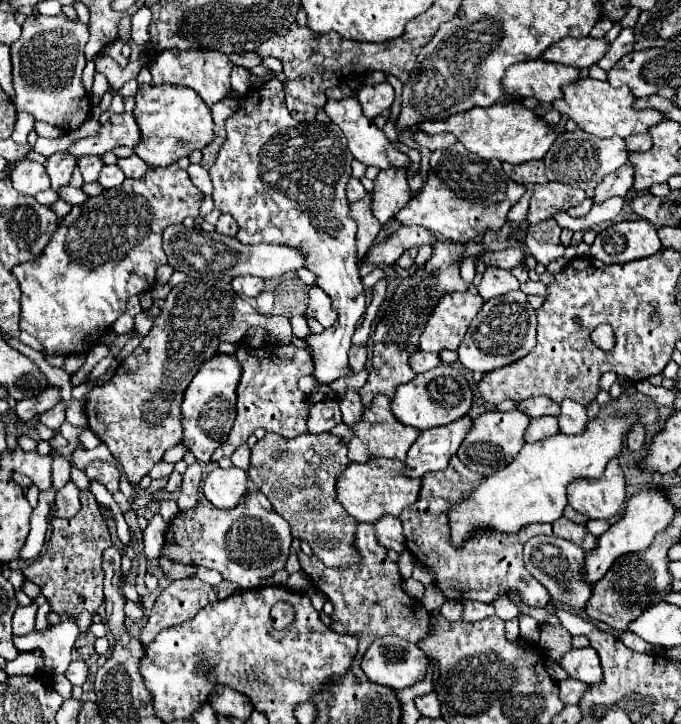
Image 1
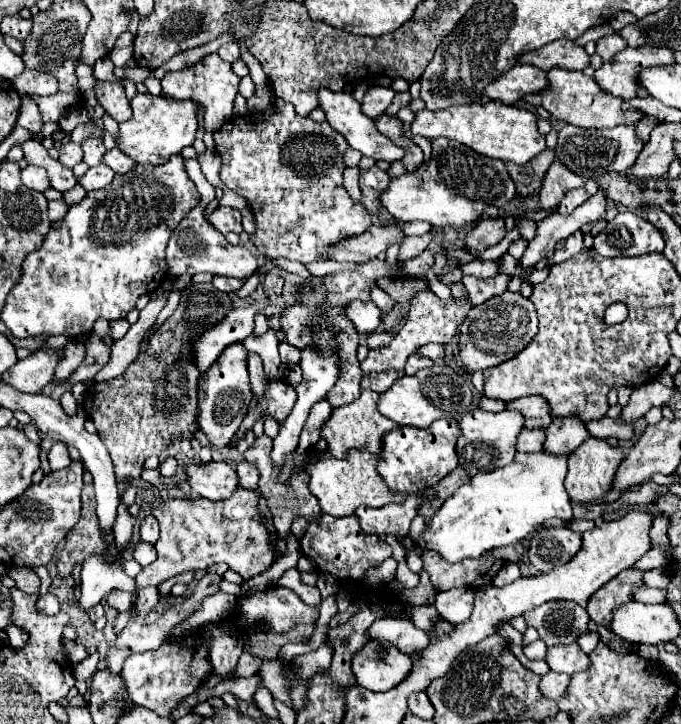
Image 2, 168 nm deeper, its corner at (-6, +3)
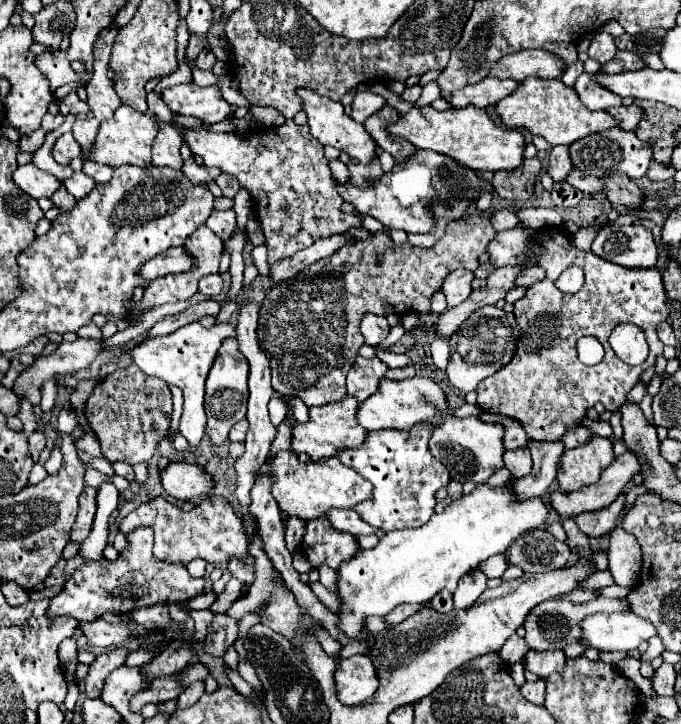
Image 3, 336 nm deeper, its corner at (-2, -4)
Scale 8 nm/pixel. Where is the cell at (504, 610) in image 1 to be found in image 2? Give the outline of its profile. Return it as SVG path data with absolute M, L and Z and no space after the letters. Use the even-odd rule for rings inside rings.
M557 600L525 612L523 618L529 626L533 626L539 632L539 638L547 646L557 646L571 644L581 634L585 634L589 614L585 608L579 608L579 604Z

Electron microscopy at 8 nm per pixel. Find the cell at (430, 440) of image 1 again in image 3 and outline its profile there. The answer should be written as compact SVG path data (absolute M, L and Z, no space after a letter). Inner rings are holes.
M419 423L409 431L371 431L361 447L337 453L347 467L355 469L373 485L373 499L355 505L357 515L371 527L383 531L417 529L433 515L435 493L449 483L449 471L429 453L427 439L431 427L431 423Z

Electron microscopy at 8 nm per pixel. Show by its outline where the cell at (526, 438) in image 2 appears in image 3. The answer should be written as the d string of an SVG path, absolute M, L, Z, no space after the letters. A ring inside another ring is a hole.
M521 447L521 449L513 449L513 451L505 451L503 455L503 461L505 461L505 467L509 469L509 473L513 477L525 477L527 473L531 473L531 453L527 447Z

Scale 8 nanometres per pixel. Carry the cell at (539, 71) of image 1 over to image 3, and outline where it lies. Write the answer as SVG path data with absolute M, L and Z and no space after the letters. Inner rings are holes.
M487 77L479 83L473 83L473 85L467 85L463 89L457 89L449 99L447 103L453 105L455 109L461 109L461 107L467 107L467 105L475 105L475 107L491 107L495 105L499 99L507 97L509 93L515 91L519 83L513 83L511 79L493 79L493 77Z

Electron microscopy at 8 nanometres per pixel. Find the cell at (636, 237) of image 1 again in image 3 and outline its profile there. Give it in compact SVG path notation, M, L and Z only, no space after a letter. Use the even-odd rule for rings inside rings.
M609 225L599 231L591 245L591 251L621 267L655 267L657 245L649 227L631 225Z

